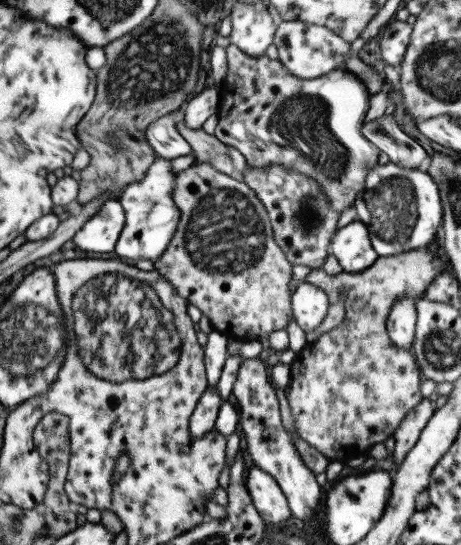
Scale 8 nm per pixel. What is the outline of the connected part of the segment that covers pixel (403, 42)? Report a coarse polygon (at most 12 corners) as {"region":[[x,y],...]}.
{"region":[[393,19],[379,45],[384,63],[400,65],[412,25]]}

